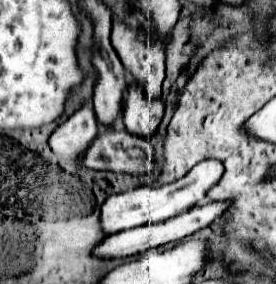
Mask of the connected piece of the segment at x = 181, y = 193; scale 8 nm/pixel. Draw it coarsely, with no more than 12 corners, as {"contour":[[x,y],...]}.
{"contour":[[219,160],[173,184],[111,194],[101,230],[169,220],[205,200],[223,176]]}

